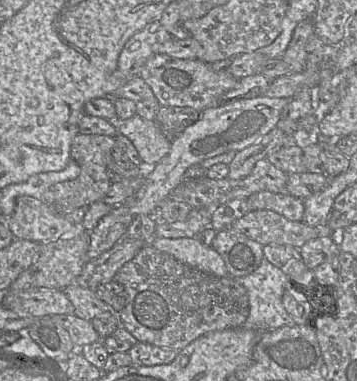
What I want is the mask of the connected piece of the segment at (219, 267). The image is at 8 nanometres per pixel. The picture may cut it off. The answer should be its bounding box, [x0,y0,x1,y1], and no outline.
[151,237,229,277]

